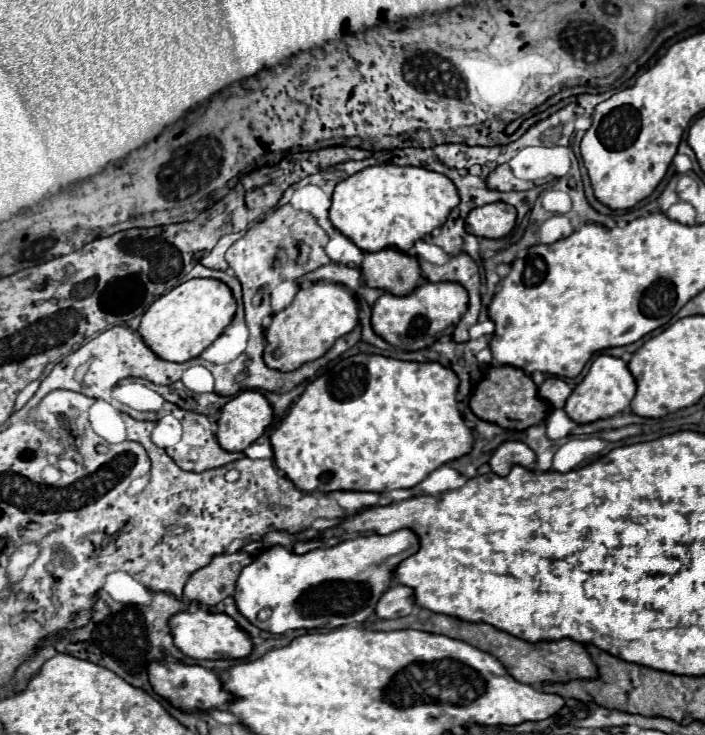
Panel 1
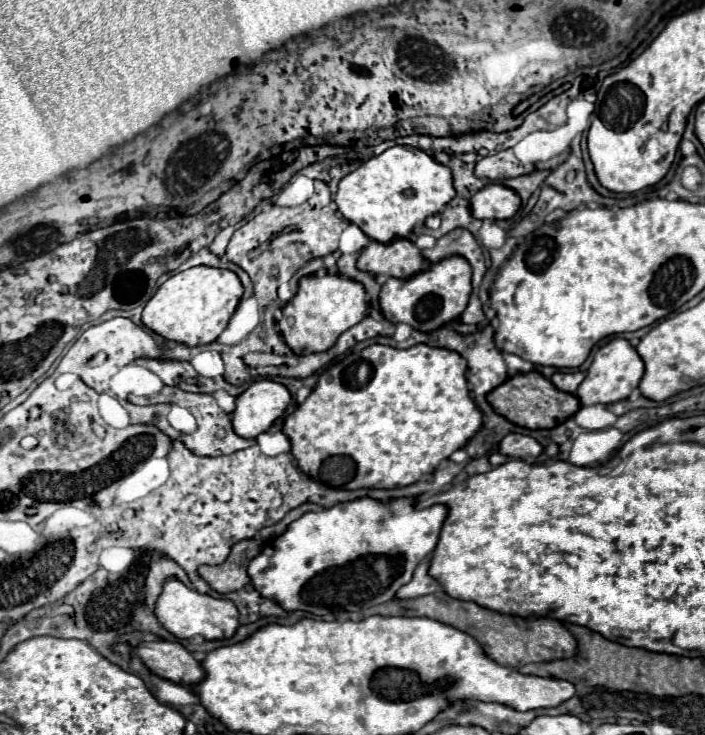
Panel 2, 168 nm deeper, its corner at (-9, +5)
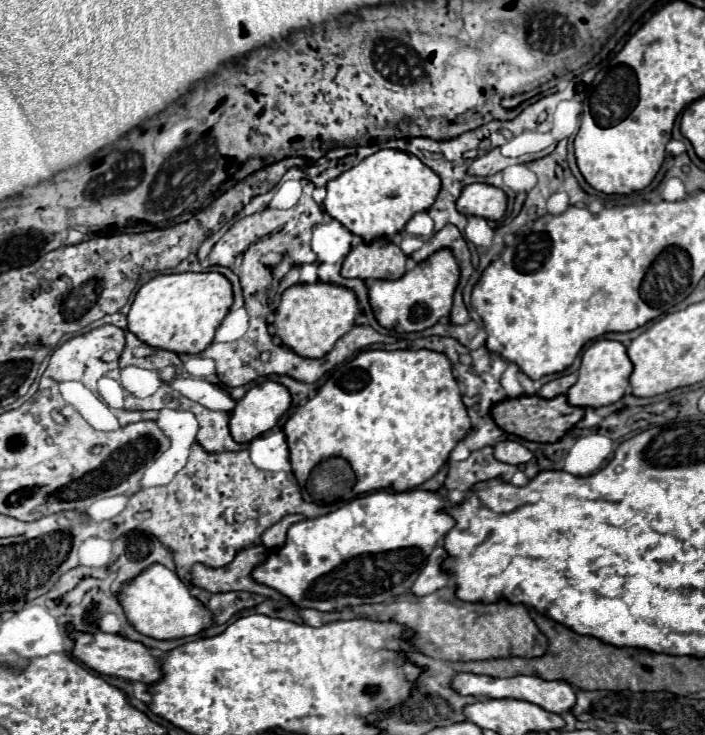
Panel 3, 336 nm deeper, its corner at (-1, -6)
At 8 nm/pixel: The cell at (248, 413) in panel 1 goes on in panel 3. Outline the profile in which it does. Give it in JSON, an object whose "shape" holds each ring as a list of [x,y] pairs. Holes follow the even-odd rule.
{"shape":[[[263,381],[251,387],[231,411],[231,437],[237,443],[253,441],[261,433],[273,429],[289,405],[291,393],[277,381]]]}

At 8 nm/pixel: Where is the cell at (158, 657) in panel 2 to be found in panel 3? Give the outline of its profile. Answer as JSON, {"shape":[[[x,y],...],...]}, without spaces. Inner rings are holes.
{"shape":[[[69,625],[69,637],[75,641],[73,645],[73,657],[81,663],[85,663],[89,669],[103,673],[103,675],[115,675],[129,681],[141,681],[145,685],[151,685],[161,679],[161,665],[159,661],[149,653],[149,649],[137,641],[131,641],[123,635],[111,635],[111,633],[83,633],[75,631]]]}

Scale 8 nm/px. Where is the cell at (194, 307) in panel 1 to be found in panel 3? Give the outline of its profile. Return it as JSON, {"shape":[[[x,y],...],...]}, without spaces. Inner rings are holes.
{"shape":[[[171,273],[155,275],[135,293],[127,315],[127,329],[143,343],[175,353],[197,355],[211,345],[217,327],[233,305],[231,283],[221,273]]]}

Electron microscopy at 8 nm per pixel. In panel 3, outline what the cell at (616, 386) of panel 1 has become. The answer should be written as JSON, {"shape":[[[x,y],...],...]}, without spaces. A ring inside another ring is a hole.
{"shape":[[[597,339],[589,345],[581,357],[579,379],[567,391],[567,399],[575,407],[603,407],[619,401],[629,391],[629,375],[633,371],[633,363],[625,351],[625,345],[611,339]]]}

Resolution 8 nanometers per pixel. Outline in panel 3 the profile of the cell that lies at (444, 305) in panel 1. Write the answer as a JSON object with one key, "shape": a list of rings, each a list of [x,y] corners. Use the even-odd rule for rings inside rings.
{"shape":[[[449,249],[435,251],[425,261],[417,263],[415,269],[407,271],[401,279],[383,281],[375,279],[369,287],[369,301],[375,319],[381,327],[393,329],[397,333],[415,333],[433,327],[443,317],[449,317],[453,305],[453,291],[459,281],[459,265]]]}

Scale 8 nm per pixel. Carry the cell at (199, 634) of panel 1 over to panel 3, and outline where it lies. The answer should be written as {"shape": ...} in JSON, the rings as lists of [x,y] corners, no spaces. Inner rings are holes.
{"shape":[[[153,563],[145,571],[141,571],[141,575],[129,579],[129,583],[125,583],[125,587],[121,587],[121,591],[117,593],[117,601],[121,603],[131,627],[153,639],[177,639],[197,635],[201,629],[213,623],[213,617],[203,607],[203,603],[195,599],[189,589],[179,581],[179,577],[161,563]]]}

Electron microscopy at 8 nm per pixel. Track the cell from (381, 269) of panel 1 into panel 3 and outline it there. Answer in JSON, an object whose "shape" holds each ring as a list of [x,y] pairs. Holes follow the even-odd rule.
{"shape":[[[379,237],[371,243],[361,241],[357,247],[351,249],[351,253],[345,257],[345,267],[341,267],[343,277],[357,277],[357,279],[399,279],[405,275],[405,263],[407,255],[387,237]]]}

